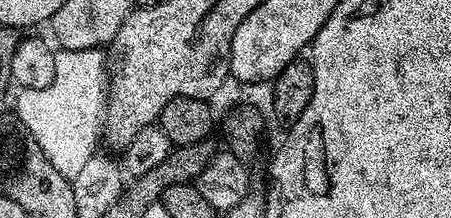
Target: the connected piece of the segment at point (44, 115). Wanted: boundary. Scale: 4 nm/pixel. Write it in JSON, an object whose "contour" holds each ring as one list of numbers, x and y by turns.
{"contour":[[101,48,58,49,55,53,55,80,52,84,47,88,21,90,18,93,16,121,21,121,26,126,24,129,31,135,35,146,41,150,42,156,51,164,51,168,70,180,79,176,83,164,87,164,87,160,91,160,91,156,98,153,99,143,103,138,103,119,107,114,107,62,105,66,104,53,106,51]]}

